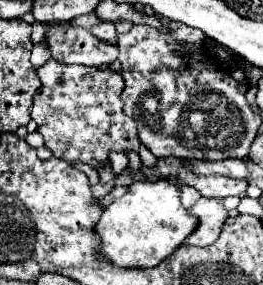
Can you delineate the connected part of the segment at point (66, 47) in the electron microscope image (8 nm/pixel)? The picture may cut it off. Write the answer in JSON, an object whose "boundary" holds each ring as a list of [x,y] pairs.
{"boundary":[[[69,21],[49,25],[51,29],[45,33],[45,43],[55,61],[65,65],[99,67],[117,59],[119,49],[115,45],[103,43],[91,31],[73,27]]]}

